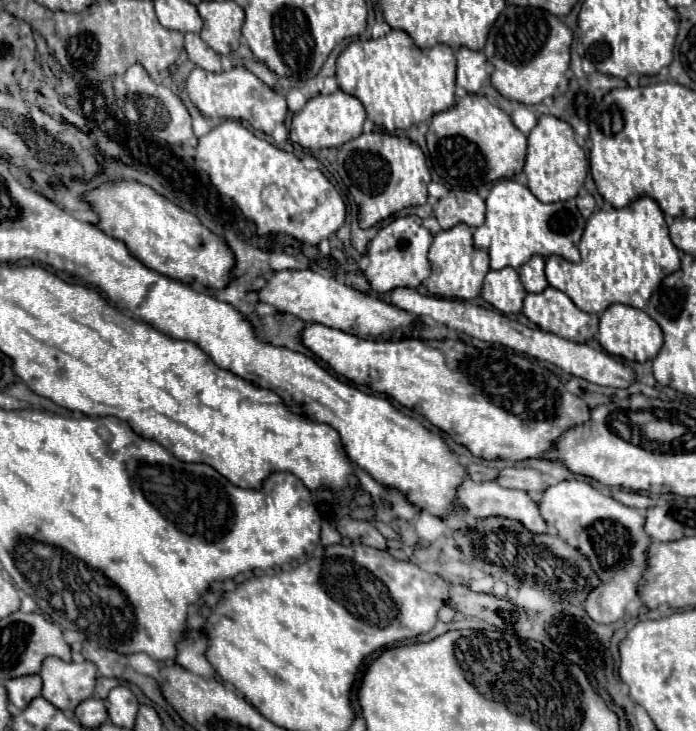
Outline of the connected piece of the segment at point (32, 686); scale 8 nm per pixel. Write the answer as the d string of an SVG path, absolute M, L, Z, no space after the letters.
M26 675L6 681L10 703L14 703L20 711L26 709L26 705L36 699L42 693L42 679L40 675Z

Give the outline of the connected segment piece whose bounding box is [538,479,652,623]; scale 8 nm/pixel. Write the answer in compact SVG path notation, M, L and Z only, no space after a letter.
M562 481L550 485L538 499L544 521L574 549L588 557L600 585L586 597L586 613L596 623L614 623L624 615L626 605L638 595L644 571L648 567L646 549L652 539L644 533L644 515L638 509L618 503L614 497L600 493L586 481Z

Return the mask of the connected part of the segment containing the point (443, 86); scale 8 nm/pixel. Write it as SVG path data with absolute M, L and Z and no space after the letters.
M390 31L380 39L352 41L340 53L340 67L336 61L340 89L360 99L368 119L388 133L428 123L434 113L450 109L456 99L454 73L454 51L448 45L434 45L422 51L404 31Z

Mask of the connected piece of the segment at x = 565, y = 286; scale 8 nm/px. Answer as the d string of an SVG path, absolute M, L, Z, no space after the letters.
M640 197L622 209L596 211L586 221L580 255L580 263L548 257L546 279L586 313L602 313L614 303L644 309L660 281L680 265L680 253L670 241L664 215L650 197Z

